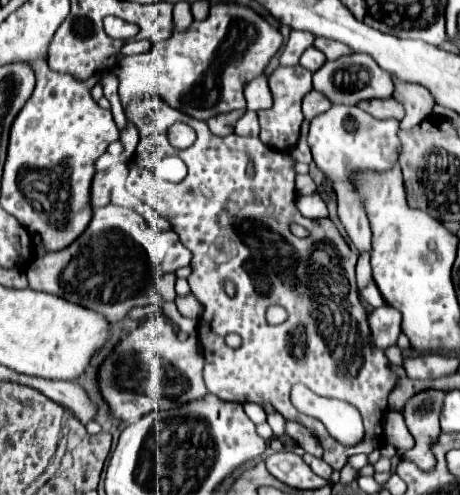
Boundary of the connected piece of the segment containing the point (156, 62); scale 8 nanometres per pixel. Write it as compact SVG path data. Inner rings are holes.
M222 1L210 7L206 19L192 21L186 31L154 43L146 53L122 57L112 73L120 81L118 93L124 105L138 97L160 95L170 107L208 121L212 115L246 109L246 83L264 73L280 47L282 33L266 17L246 5Z

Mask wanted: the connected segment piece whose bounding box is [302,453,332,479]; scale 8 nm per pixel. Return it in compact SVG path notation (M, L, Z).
M302 455L302 459L306 461L306 465L310 465L310 469L316 473L316 475L320 475L320 477L324 477L324 479L328 479L330 475L332 475L332 467L328 465L328 463L324 463L322 459L316 459L316 457L312 457L312 455Z

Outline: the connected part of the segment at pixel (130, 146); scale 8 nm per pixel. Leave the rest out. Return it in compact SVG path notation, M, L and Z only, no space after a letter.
M128 123L128 127L120 133L120 141L124 145L124 157L134 155L134 149L138 145L138 131L136 131L136 127L132 123Z

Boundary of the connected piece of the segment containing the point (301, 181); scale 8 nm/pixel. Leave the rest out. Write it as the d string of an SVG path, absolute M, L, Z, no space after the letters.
M296 175L296 191L298 195L310 195L316 191L316 185L310 175Z

